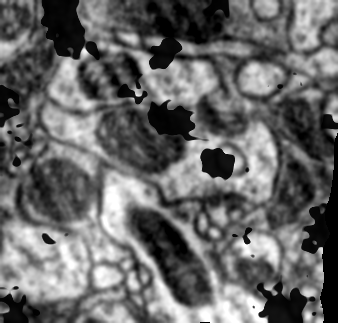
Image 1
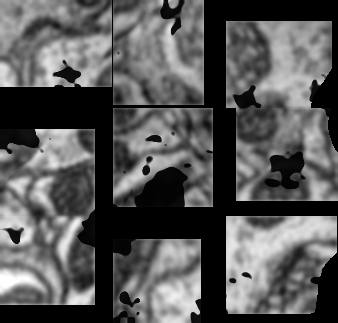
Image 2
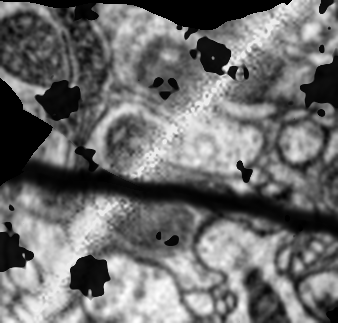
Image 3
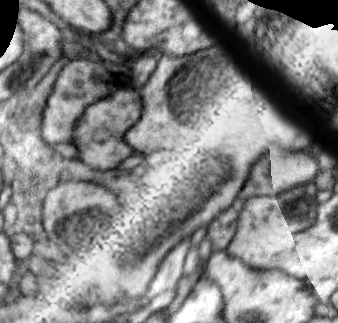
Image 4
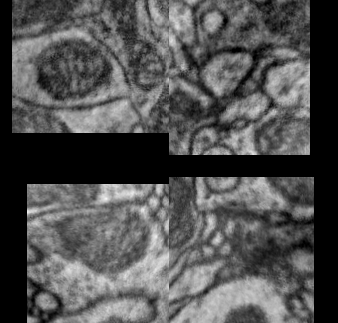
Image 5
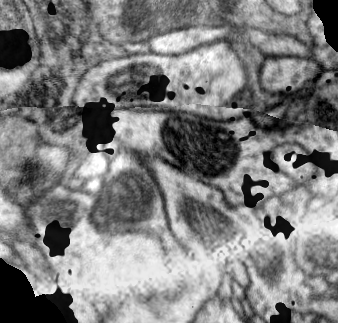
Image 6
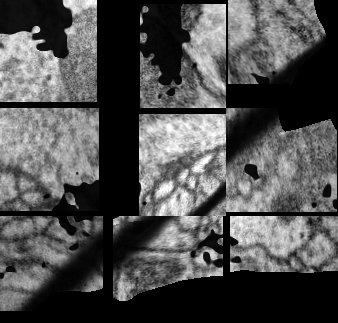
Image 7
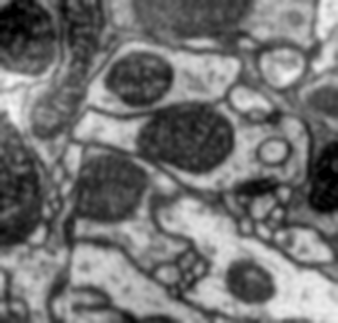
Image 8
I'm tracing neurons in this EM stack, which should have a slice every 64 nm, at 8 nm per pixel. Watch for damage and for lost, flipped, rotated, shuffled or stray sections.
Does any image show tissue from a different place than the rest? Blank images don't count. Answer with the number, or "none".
7

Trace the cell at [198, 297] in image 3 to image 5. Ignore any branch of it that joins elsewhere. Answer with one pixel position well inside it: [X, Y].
[44, 301]

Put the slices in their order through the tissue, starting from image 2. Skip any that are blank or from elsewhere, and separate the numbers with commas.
2, 4, 6, 1, 3, 8, 5

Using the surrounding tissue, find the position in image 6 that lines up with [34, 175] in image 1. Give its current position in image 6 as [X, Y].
[103, 192]

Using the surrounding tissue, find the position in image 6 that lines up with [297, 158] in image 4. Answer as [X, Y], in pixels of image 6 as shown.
[128, 144]

